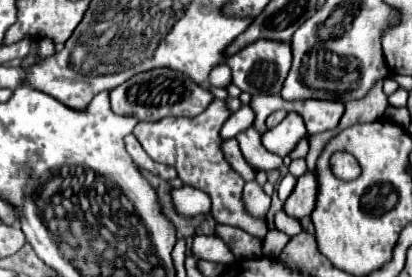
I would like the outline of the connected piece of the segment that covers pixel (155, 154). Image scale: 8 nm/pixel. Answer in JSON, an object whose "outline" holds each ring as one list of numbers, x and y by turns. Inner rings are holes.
{"outline":[[214,101,202,115,198,117,166,117,156,123,138,123,134,129,136,139,144,147,144,151,158,163,166,163,178,169,178,177,196,189,206,191,212,197,212,217,216,223,240,227,246,233,264,239,268,233,268,223,264,217,254,217,246,211,242,201,244,179,230,167,220,149,222,137,220,129,230,117,230,109,224,101]]}

